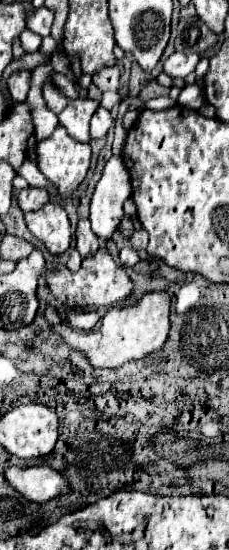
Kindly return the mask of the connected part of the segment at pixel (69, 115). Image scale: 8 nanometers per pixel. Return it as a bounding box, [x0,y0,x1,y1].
[58,97,98,143]

